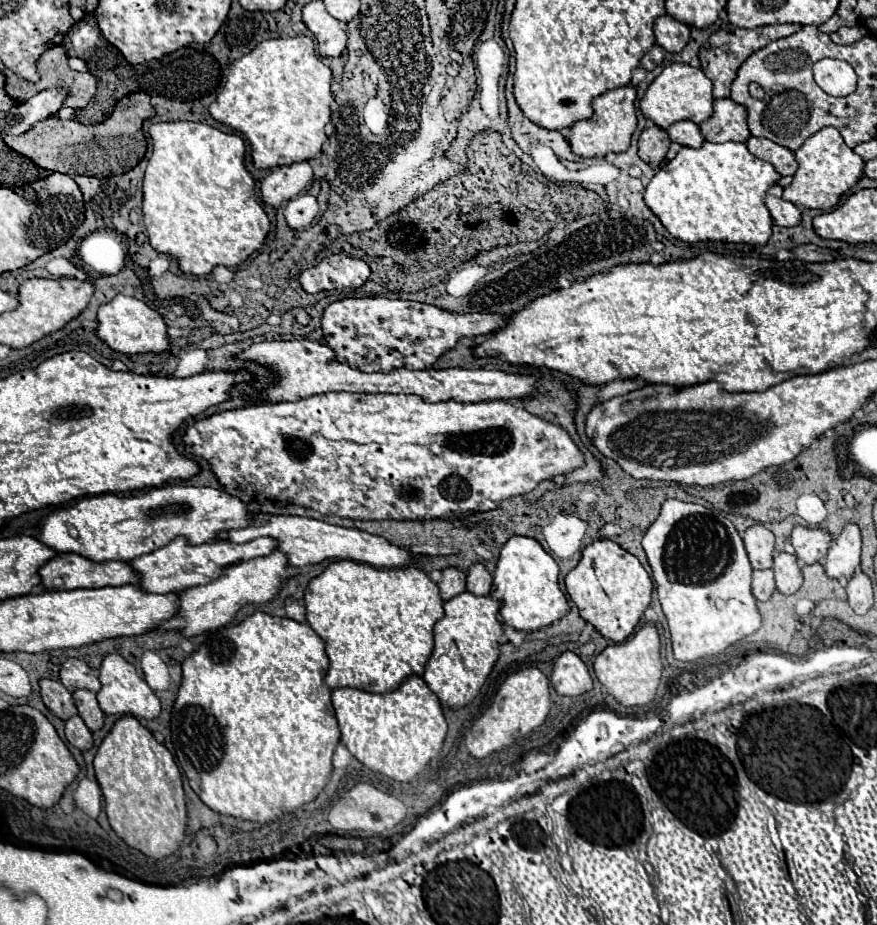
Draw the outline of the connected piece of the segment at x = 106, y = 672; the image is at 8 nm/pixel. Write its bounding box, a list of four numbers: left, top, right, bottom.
[98,655,160,719]

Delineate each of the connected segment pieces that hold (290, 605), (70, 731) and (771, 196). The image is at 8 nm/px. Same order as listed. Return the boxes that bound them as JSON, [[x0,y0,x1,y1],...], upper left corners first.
[[286,597,306,623],[66,715,92,751],[766,185,802,227]]

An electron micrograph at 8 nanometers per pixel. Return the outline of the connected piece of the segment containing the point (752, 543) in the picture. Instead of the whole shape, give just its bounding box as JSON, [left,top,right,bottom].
[744,525,774,569]

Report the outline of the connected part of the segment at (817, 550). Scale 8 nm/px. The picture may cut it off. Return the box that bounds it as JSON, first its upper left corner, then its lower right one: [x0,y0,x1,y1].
[790,525,832,565]

